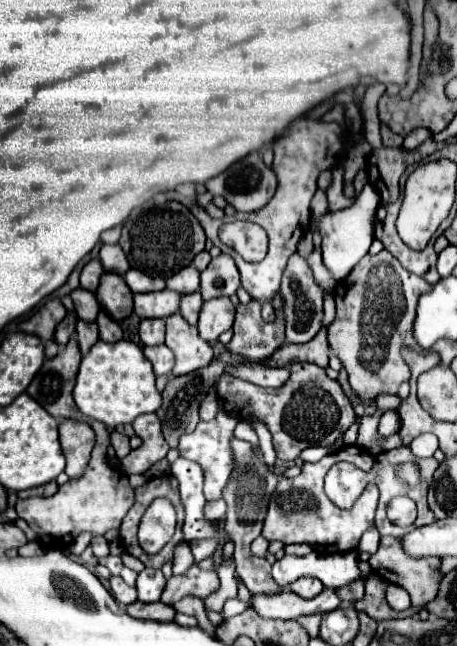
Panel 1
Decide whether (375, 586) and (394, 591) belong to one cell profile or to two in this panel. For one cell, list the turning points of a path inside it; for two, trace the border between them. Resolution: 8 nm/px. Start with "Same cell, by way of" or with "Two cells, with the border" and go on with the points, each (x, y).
Two cells, with the border (386, 582), (385, 598), (388, 602), (388, 605), (390, 605), (390, 607), (394, 611), (405, 611), (406, 609), (409, 609), (411, 606)

